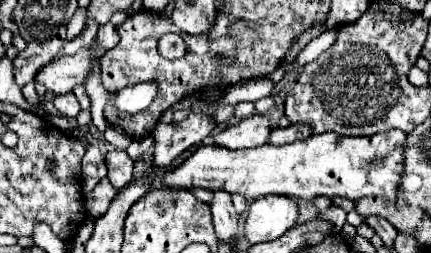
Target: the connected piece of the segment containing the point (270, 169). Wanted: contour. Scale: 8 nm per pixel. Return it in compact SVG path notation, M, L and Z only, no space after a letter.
M389 130L373 136L341 136L325 132L285 146L263 144L241 152L209 144L199 146L181 166L167 172L163 186L227 190L231 194L243 194L249 200L257 200L267 194L291 194L301 200L313 200L315 196L343 196L349 200L375 196L393 202L405 170L403 152L405 132L401 130Z

